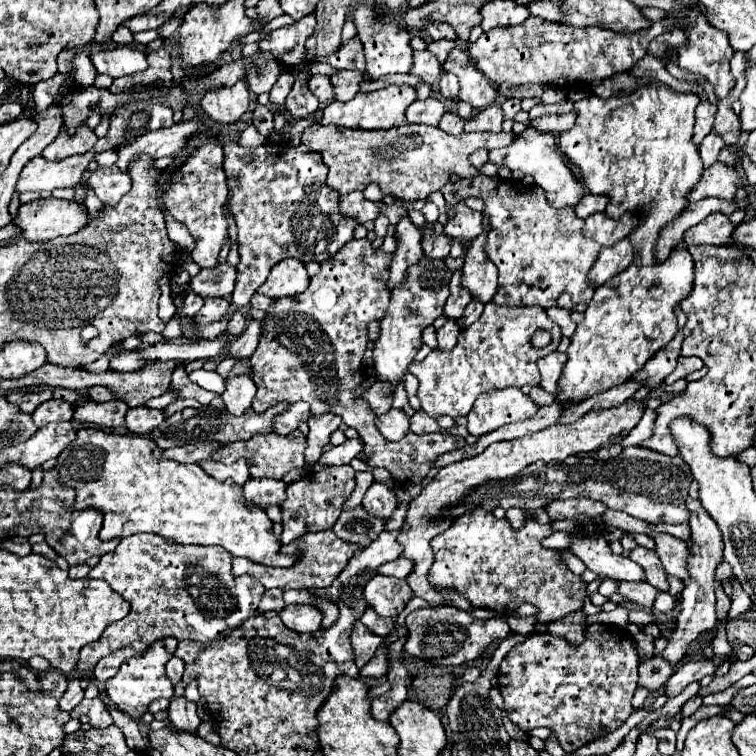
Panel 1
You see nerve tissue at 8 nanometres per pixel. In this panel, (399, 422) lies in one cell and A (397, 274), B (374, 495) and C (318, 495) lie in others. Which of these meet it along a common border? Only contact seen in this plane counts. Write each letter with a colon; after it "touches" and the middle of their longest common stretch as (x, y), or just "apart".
A: apart
B: apart
C: apart

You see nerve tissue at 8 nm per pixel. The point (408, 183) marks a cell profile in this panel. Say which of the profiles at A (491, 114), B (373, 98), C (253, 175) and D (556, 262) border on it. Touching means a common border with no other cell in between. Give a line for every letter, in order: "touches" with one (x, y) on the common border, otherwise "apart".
A: touches (483, 131)
B: touches (361, 128)
C: touches (325, 166)
D: touches (470, 176)

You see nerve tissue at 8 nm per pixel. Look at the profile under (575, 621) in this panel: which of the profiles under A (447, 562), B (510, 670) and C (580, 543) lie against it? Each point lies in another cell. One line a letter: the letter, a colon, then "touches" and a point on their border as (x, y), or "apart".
A: touches (564, 616)
B: touches (567, 639)
C: apart

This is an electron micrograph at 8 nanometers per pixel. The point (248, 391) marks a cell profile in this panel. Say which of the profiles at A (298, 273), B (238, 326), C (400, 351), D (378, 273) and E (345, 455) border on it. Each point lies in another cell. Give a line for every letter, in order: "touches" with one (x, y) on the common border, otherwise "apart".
A: apart
B: apart
C: apart
D: touches (256, 390)
E: apart

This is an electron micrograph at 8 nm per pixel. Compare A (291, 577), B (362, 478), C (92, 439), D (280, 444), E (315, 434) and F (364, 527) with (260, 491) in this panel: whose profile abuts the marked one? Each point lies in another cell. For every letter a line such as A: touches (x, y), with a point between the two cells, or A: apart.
A: apart
B: apart
C: touches (248, 500)
D: touches (266, 477)
E: apart
F: apart

